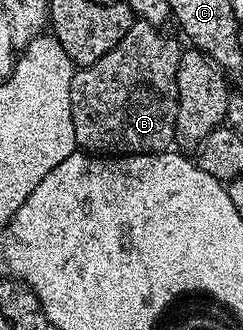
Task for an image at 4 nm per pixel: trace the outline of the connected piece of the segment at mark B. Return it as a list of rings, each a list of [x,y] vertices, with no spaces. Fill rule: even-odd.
[[[136,19],[134,26],[97,62],[93,62],[88,68],[79,68],[75,77],[71,79],[71,117],[73,118],[73,130],[75,131],[76,145],[88,154],[100,156],[148,156],[150,152],[166,152],[176,143],[175,127],[177,126],[177,106],[179,105],[179,91],[177,90],[177,66],[181,48],[178,48],[169,37],[163,33],[162,27],[150,24],[147,20]]]

